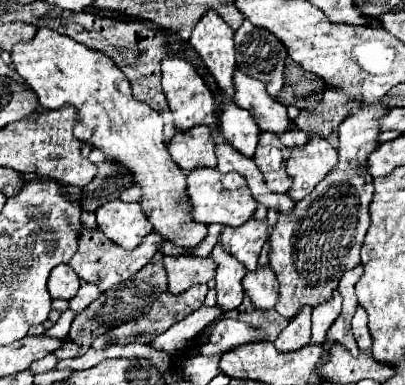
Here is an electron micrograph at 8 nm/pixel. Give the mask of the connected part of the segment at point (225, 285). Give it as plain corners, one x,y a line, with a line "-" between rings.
216,245
212,251
214,261
218,261
216,269
216,307
220,311
232,311
238,309
238,305
244,299
244,289
242,289
242,279
246,275
246,267
230,257
222,245

